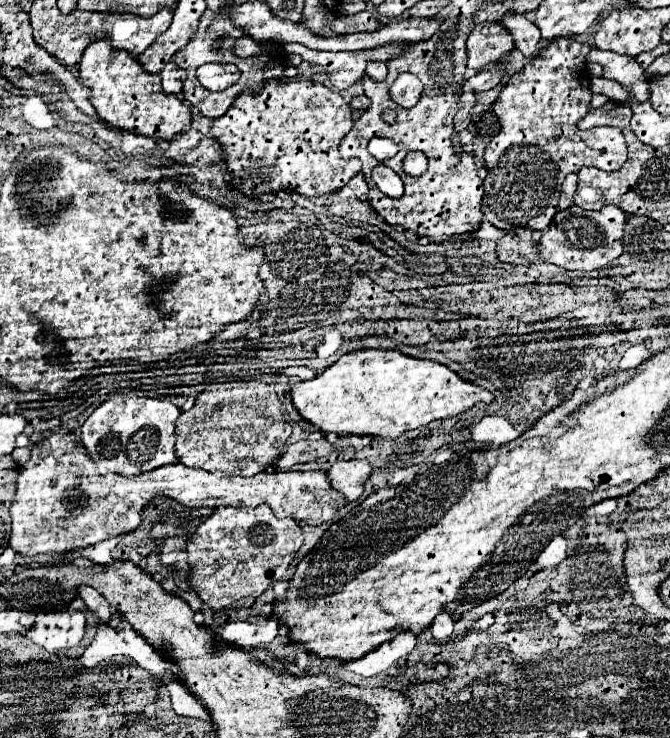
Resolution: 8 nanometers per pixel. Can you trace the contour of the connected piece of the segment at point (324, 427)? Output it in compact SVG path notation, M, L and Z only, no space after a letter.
M361 349L341 355L337 363L327 367L321 375L309 381L295 383L291 389L293 405L301 413L303 419L311 421L317 429L325 433L337 433L337 435L375 435L393 439L399 437L403 431L423 427L431 423L433 419L447 419L455 417L467 409L471 409L475 403L491 403L493 393L461 379L453 369L449 369L443 363L429 361L429 359L417 359L411 355L401 353L399 349Z

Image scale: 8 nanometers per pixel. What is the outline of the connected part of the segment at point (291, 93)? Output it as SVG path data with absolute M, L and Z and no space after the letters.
M273 81L267 83L259 95L239 95L227 113L213 121L211 135L225 151L225 169L233 177L233 187L239 193L247 197L259 197L263 193L291 189L309 197L319 197L341 189L361 171L359 159L343 159L339 155L339 143L351 131L351 127L351 107L339 93L333 93L331 89L313 81Z

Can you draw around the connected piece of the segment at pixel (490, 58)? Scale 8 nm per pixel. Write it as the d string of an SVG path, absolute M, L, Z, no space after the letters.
M479 23L467 39L467 67L485 69L501 61L513 47L515 41L501 23Z

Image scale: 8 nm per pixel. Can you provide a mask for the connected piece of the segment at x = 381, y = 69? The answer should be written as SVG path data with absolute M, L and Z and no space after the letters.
M371 61L371 63L367 63L367 75L373 77L373 79L383 81L385 75L387 75L387 67L385 67L385 63L383 63L383 61Z

